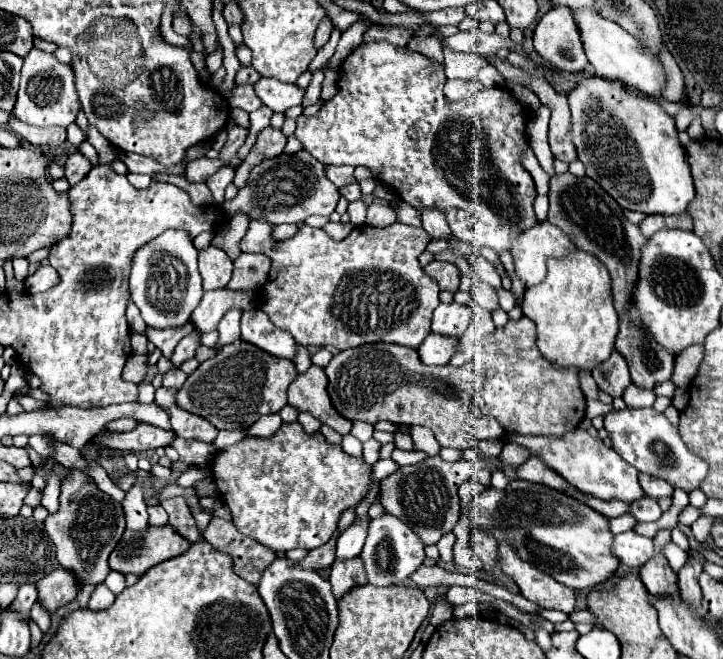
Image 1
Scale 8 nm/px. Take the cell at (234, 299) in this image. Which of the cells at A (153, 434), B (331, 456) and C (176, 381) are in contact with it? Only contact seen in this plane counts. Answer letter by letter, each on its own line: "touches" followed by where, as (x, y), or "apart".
A: apart
B: apart
C: apart

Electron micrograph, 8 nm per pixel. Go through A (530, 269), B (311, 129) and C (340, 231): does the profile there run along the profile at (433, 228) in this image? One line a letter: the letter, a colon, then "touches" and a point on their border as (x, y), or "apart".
A: apart
B: touches (444, 217)
C: apart

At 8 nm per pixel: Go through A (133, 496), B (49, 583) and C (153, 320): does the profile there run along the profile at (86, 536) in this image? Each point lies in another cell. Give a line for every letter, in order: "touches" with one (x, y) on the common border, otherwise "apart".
A: touches (124, 515)
B: touches (72, 574)
C: apart

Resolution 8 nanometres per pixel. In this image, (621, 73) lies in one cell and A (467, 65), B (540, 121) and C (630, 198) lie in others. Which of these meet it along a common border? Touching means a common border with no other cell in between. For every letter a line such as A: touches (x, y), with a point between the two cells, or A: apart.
A: apart
B: apart
C: touches (618, 81)

